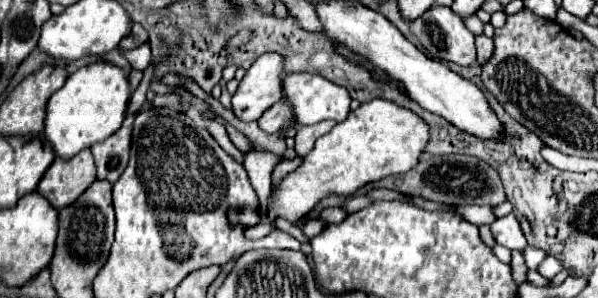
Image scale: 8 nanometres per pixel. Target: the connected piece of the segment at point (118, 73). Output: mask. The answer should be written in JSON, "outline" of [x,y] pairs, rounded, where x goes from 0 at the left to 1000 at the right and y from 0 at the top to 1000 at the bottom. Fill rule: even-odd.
{"outline":[[[184,208],[147,215],[117,248],[110,262],[110,282],[97,309],[90,309],[87,329],[80,336],[74,463],[84,477],[97,530],[117,537],[134,503],[174,477],[204,423],[214,329],[217,329],[217,289],[214,255],[204,242],[204,228]]]}

